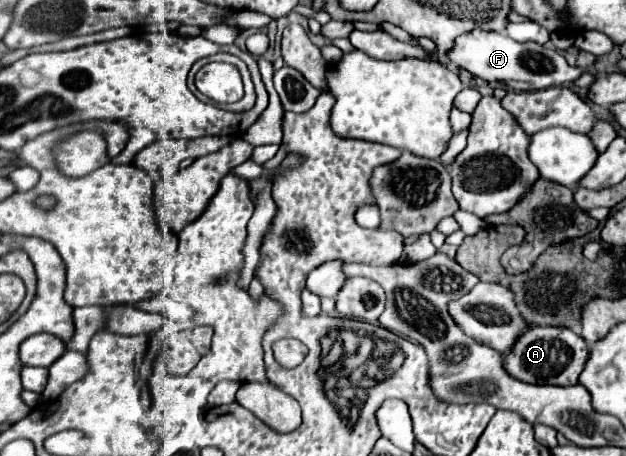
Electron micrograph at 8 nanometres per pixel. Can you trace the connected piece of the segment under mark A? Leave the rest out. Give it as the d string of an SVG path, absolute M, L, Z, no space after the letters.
M536 326L536 328L526 328L514 342L512 350L504 352L504 368L508 370L510 376L528 384L572 386L578 382L586 358L588 358L588 348L584 338L574 334L570 328Z

